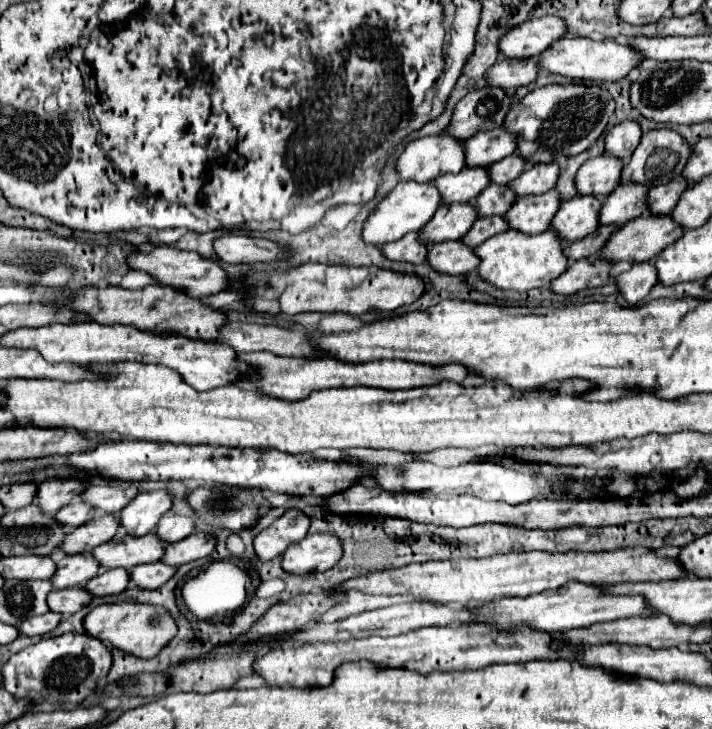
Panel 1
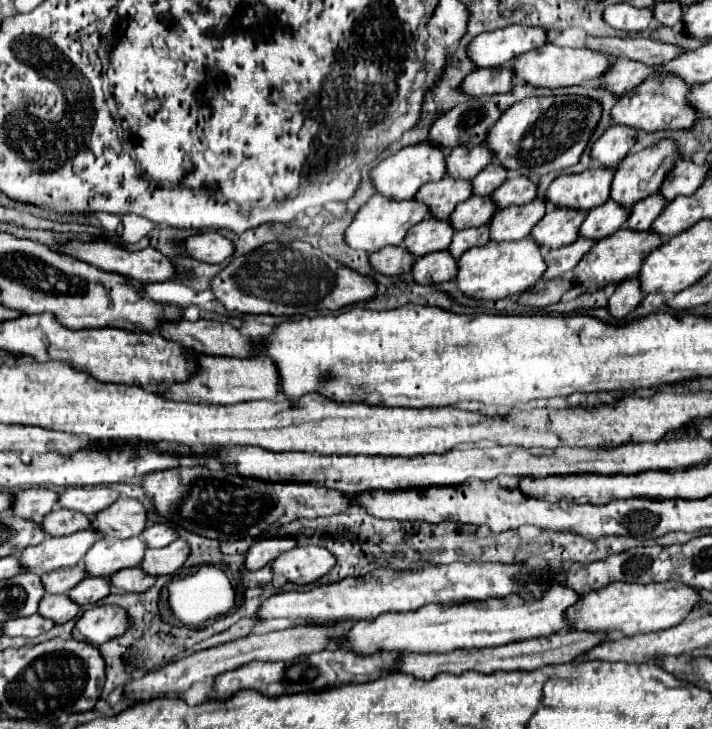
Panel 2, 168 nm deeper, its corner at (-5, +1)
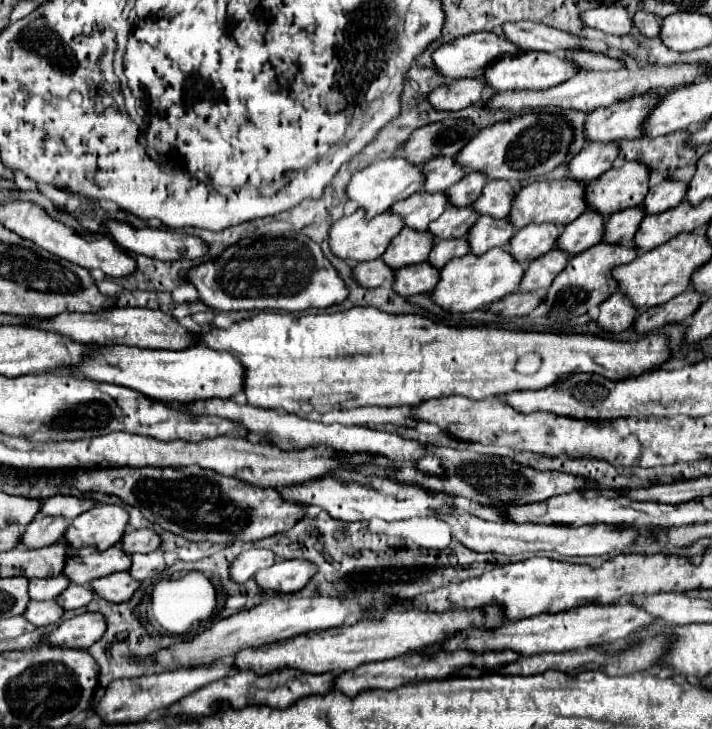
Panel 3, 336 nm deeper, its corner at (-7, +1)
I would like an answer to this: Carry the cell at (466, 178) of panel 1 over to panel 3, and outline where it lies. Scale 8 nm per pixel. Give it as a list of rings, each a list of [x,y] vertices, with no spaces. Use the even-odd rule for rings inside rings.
[[[418,191],[408,199],[394,203],[392,213],[402,215],[406,227],[412,227],[416,231],[426,231],[428,225],[436,221],[446,211],[448,205],[450,205],[450,199],[446,193]]]

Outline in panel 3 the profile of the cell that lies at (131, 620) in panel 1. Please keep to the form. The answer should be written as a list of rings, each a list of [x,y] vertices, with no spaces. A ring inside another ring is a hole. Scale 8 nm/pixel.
[[[82,613],[78,617],[72,617],[56,631],[48,635],[48,643],[58,645],[58,647],[82,647],[88,649],[92,643],[96,643],[104,633],[108,625],[104,621],[104,615],[98,613]]]

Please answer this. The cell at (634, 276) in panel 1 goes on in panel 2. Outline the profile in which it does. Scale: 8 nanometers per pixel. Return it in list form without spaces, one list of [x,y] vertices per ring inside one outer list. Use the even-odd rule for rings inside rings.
[[[638,279],[622,281],[622,283],[616,287],[614,295],[608,299],[608,305],[606,305],[606,307],[608,307],[608,311],[610,311],[610,315],[612,315],[614,319],[622,321],[630,311],[634,311],[634,309],[640,305],[642,297],[644,297],[644,293],[640,291]]]

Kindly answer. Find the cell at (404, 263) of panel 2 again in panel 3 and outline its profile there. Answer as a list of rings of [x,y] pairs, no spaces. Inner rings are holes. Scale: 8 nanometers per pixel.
[[[376,259],[368,263],[356,263],[354,277],[362,287],[388,287],[394,283],[396,271],[382,259]]]

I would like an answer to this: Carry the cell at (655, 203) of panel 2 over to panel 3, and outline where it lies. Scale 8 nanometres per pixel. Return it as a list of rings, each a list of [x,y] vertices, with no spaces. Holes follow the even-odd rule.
[[[630,207],[628,211],[618,211],[616,215],[608,217],[604,241],[618,243],[618,245],[632,245],[634,235],[644,219],[644,207]]]

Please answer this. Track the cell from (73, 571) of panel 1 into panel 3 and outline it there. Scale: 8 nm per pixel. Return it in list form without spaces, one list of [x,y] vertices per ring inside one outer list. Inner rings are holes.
[[[56,575],[56,577],[46,577],[46,579],[30,579],[30,599],[36,601],[46,601],[46,599],[56,599],[66,587],[70,585],[70,579],[66,575]]]

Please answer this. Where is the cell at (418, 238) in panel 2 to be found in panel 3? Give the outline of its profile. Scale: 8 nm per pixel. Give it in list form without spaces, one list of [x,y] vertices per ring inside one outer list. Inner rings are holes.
[[[406,227],[400,235],[396,235],[396,239],[392,239],[382,259],[388,265],[392,265],[392,269],[400,269],[404,265],[426,261],[434,247],[434,241],[436,237],[432,233]]]

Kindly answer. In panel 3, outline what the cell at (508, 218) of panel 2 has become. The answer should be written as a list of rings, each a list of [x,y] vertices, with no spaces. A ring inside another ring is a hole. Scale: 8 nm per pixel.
[[[488,215],[480,217],[470,229],[470,253],[486,253],[492,247],[506,247],[514,235],[514,227],[508,219],[492,219]]]

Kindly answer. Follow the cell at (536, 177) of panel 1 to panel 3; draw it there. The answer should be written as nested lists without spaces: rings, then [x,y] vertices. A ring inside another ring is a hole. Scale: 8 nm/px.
[[[490,181],[490,183],[486,183],[480,199],[472,207],[480,215],[490,215],[494,219],[502,219],[502,217],[508,217],[514,197],[516,197],[516,191],[508,183]]]

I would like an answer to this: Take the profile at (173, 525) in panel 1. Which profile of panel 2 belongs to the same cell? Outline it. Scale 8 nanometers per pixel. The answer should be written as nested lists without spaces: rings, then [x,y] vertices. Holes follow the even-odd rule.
[[[156,523],[156,525],[146,527],[146,531],[142,531],[142,539],[146,547],[158,549],[158,547],[170,545],[176,539],[176,531],[166,523]]]

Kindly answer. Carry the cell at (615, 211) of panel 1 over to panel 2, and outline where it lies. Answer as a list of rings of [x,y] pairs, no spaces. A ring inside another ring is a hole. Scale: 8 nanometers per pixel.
[[[610,199],[608,203],[602,203],[588,211],[584,223],[578,229],[578,235],[584,239],[600,241],[600,239],[608,237],[610,233],[618,231],[620,227],[624,227],[628,213],[630,213],[630,209],[618,207],[618,203],[614,203]]]

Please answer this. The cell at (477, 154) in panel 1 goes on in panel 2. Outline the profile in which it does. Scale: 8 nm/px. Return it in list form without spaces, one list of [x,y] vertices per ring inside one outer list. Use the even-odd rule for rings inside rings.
[[[484,145],[454,147],[446,153],[446,175],[452,179],[474,179],[490,161],[492,155]]]

